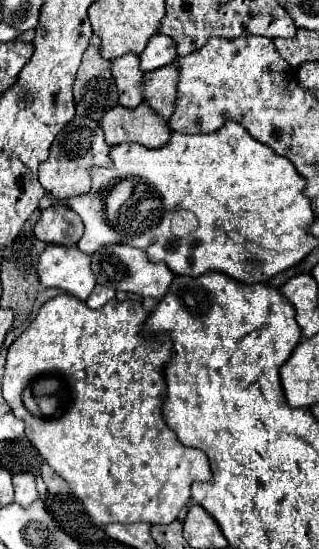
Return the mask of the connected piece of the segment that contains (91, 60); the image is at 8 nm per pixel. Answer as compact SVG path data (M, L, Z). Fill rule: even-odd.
M97 36L91 38L89 48L83 54L73 84L73 94L77 114L93 118L97 122L103 118L103 112L107 112L107 108L115 108L115 104L119 104L117 86L111 74L111 62L101 58L101 40Z

